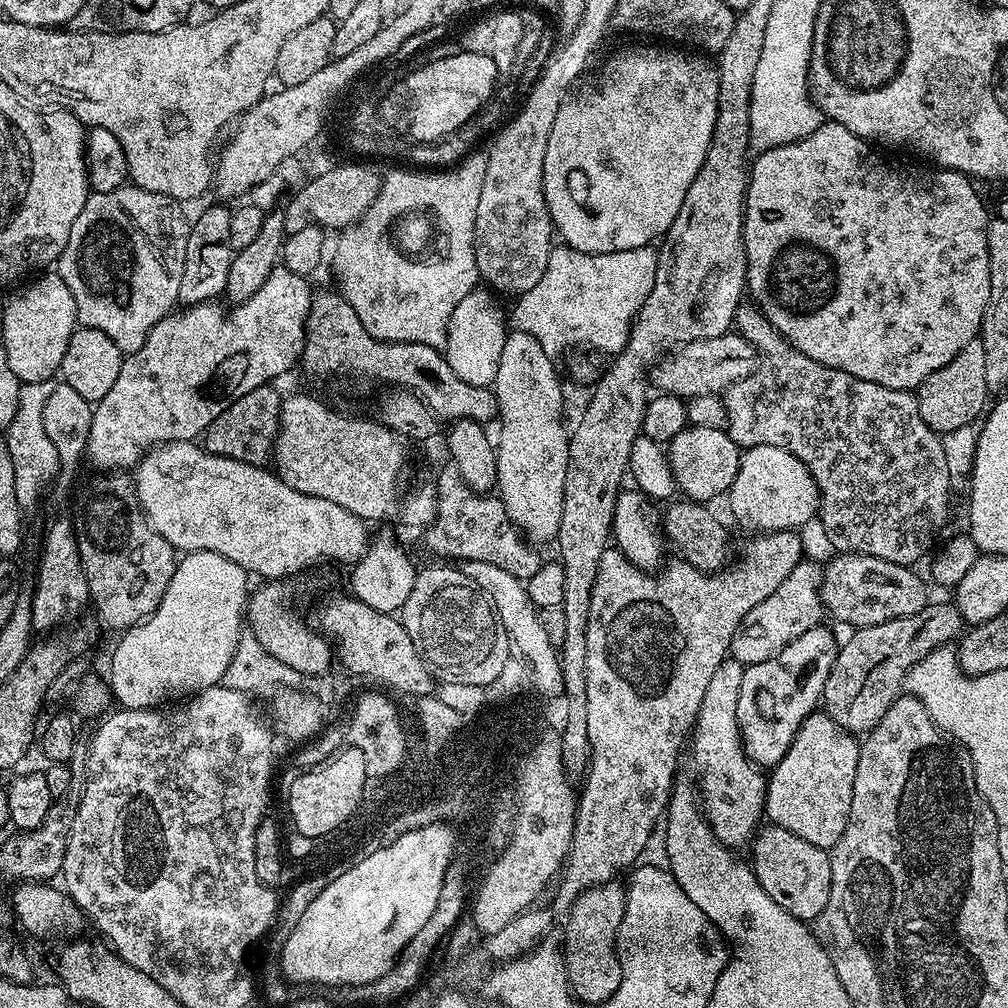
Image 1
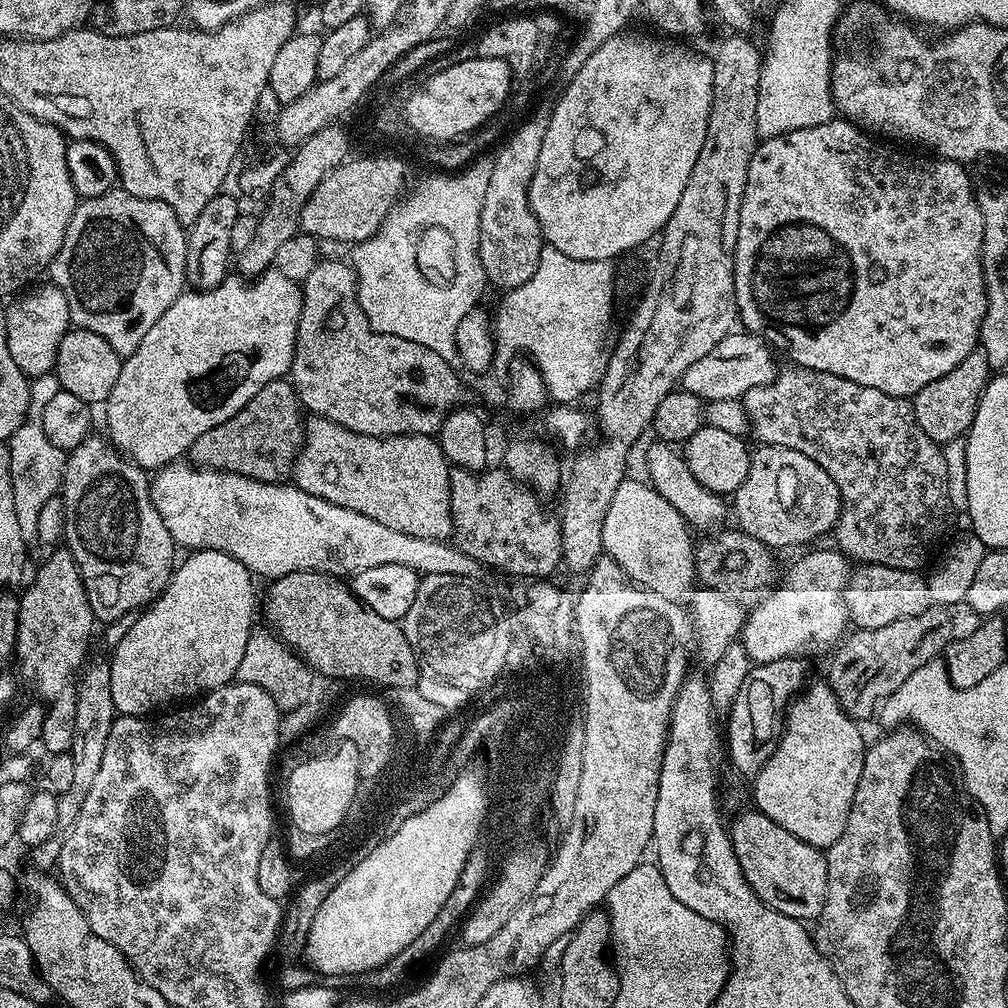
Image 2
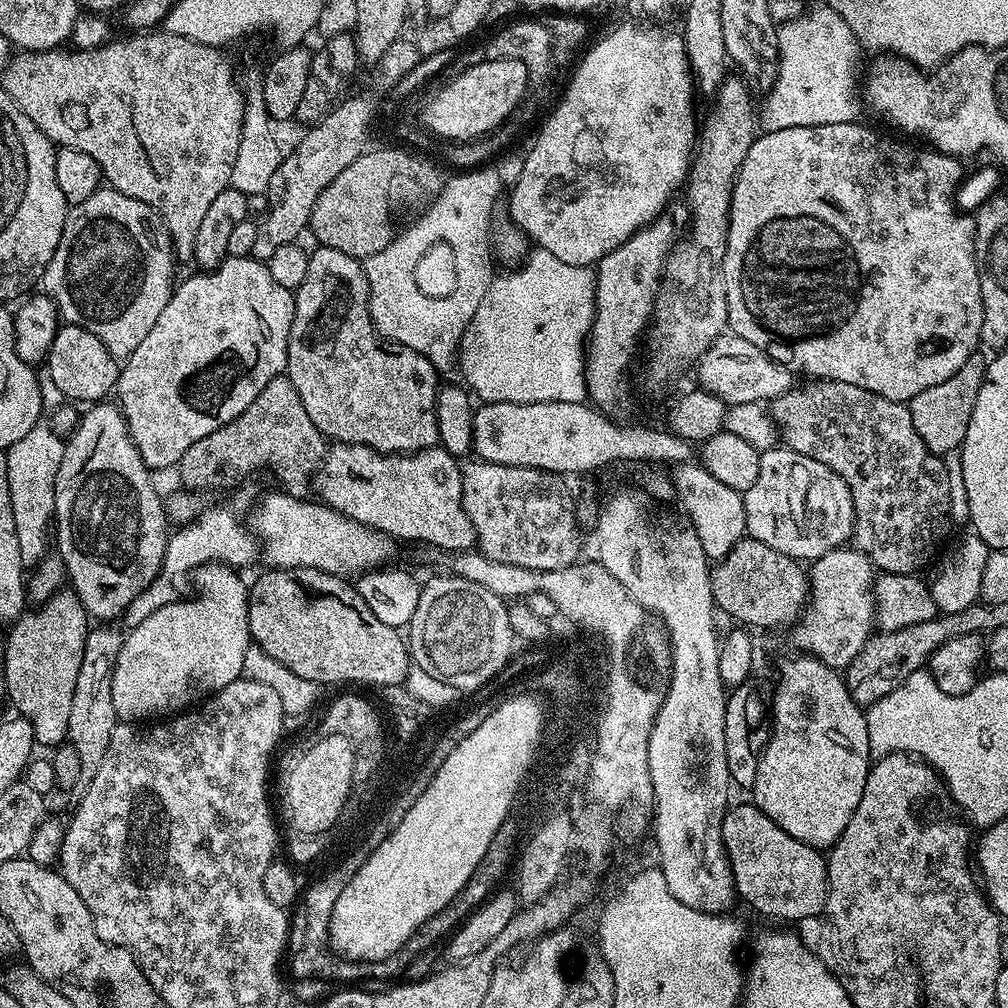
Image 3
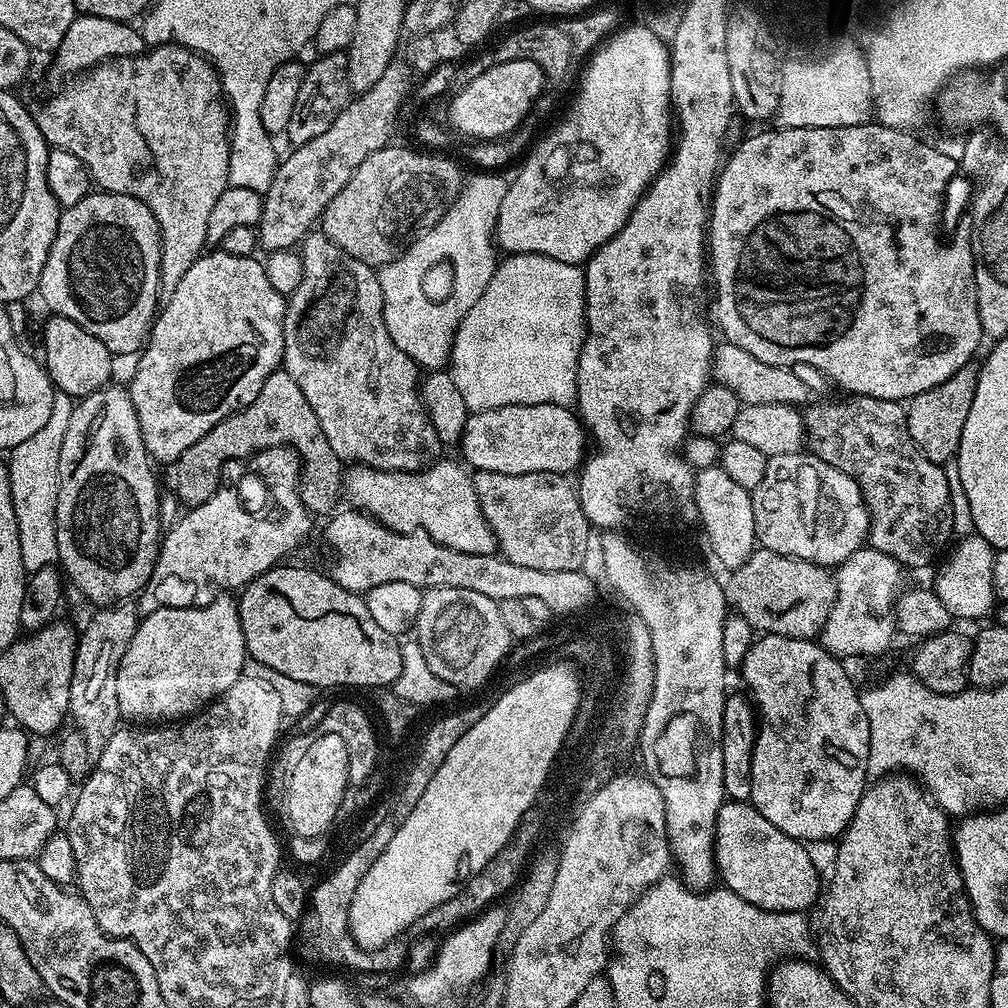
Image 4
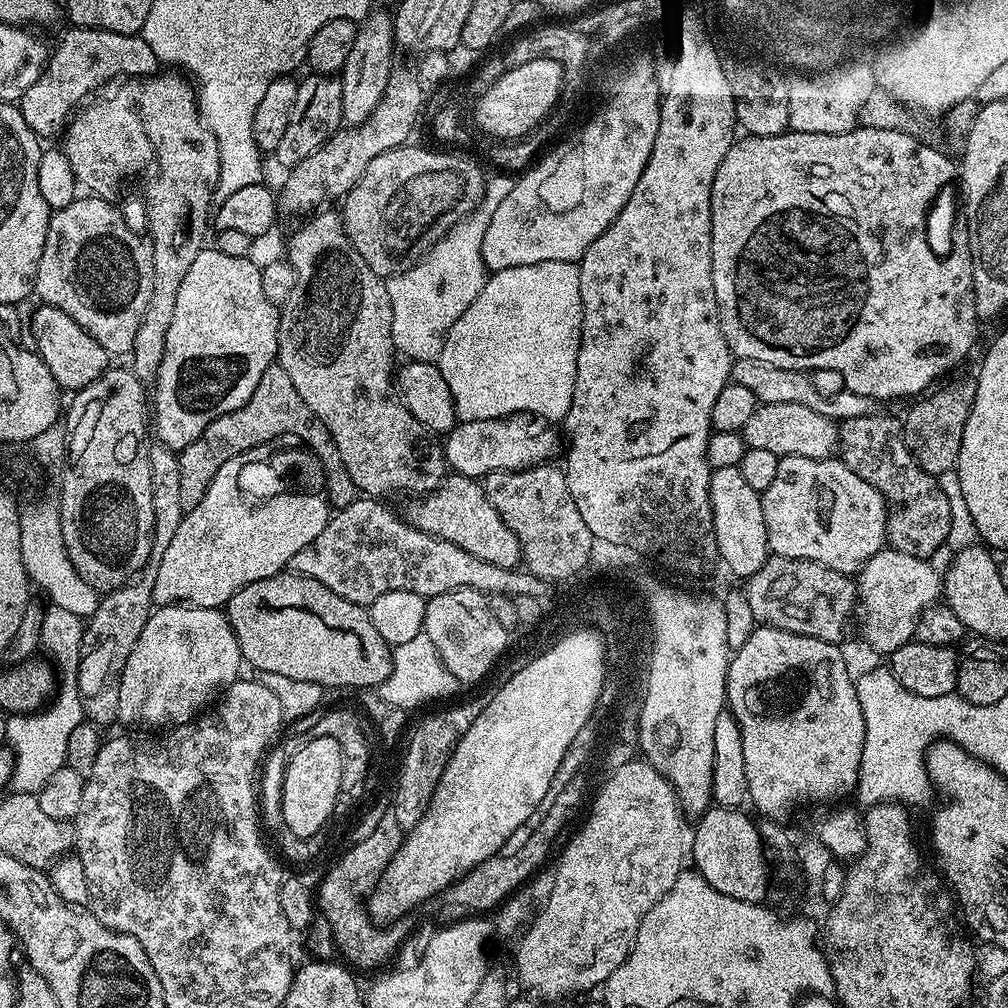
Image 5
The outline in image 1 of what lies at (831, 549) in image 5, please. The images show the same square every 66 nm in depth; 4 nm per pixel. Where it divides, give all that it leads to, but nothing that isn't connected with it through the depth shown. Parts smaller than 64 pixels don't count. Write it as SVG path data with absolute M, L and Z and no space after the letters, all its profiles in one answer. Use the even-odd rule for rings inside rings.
M754 446L741 451L738 474L734 474L726 500L733 518L756 534L803 529L803 524L815 521L820 511L820 491L810 470L778 446Z

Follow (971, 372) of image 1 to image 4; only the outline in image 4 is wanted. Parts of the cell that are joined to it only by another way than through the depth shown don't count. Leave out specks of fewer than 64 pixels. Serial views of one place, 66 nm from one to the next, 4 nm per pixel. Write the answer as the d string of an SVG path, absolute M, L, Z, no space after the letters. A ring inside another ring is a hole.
M975 363L967 364L958 374L950 374L946 382L938 382L934 390L926 390L907 401L908 429L910 438L927 460L943 466L953 459L962 442L962 426L966 426L966 417L970 414L970 405L974 403L974 394L978 390L980 369Z

